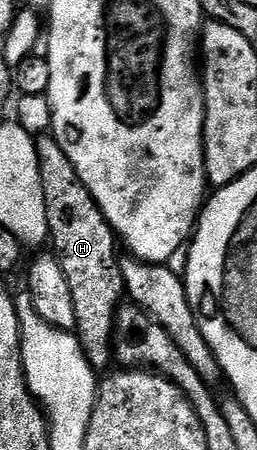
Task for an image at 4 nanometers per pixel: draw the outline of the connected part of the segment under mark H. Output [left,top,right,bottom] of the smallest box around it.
[36,134,126,370]

